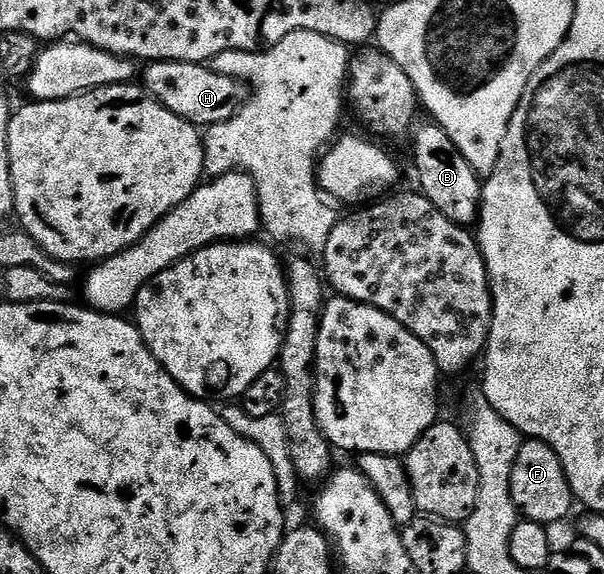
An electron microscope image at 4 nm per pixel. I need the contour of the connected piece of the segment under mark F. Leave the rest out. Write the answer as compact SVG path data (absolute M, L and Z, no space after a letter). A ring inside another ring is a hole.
M526 439L522 443L519 458L515 458L515 470L511 470L511 498L518 513L536 524L554 526L568 518L575 497L567 482L563 462L559 462L559 454L555 454L547 442Z

